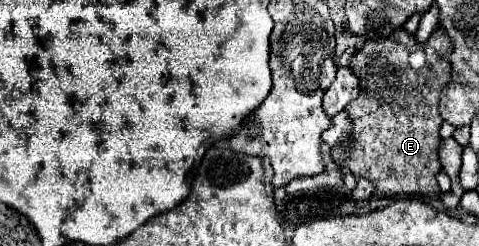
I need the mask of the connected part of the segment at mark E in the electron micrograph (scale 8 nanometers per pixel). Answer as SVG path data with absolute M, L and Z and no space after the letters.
M396 28L394 34L382 40L366 42L356 56L350 60L350 68L360 78L360 96L346 106L352 120L352 132L332 148L332 160L342 172L352 172L354 176L368 178L374 184L374 196L390 198L432 198L440 200L440 188L436 182L442 170L438 160L438 144L442 140L440 126L442 116L438 112L438 102L444 86L450 82L450 54L452 38L436 28L428 42L416 44L414 36L404 28Z

